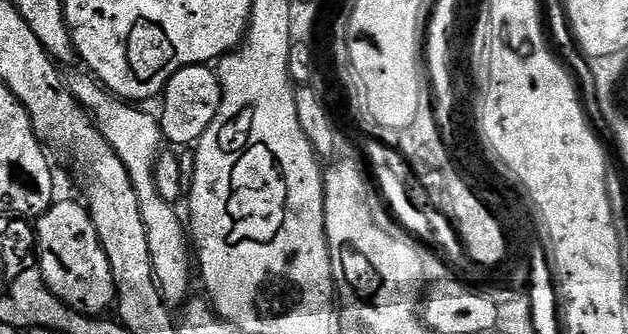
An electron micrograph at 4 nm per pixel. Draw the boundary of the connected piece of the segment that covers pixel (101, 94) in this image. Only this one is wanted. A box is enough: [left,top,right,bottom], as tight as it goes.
[67,72,194,305]

